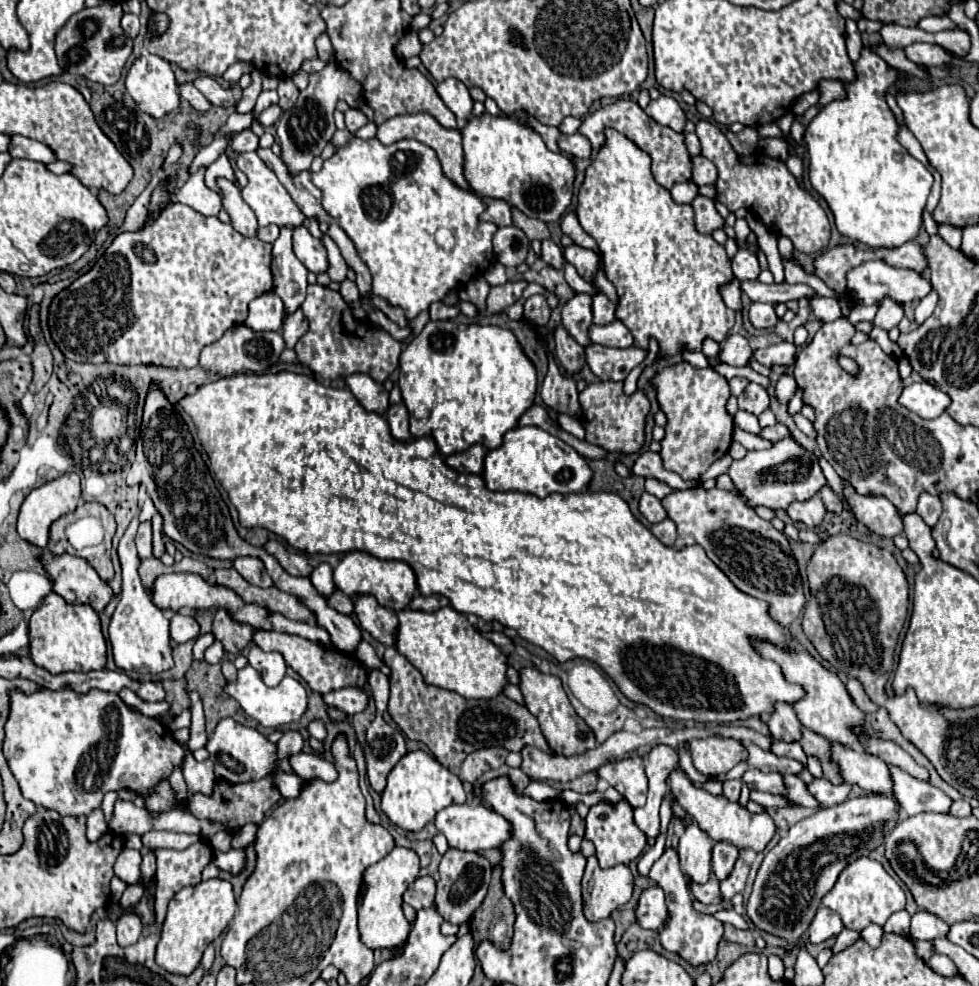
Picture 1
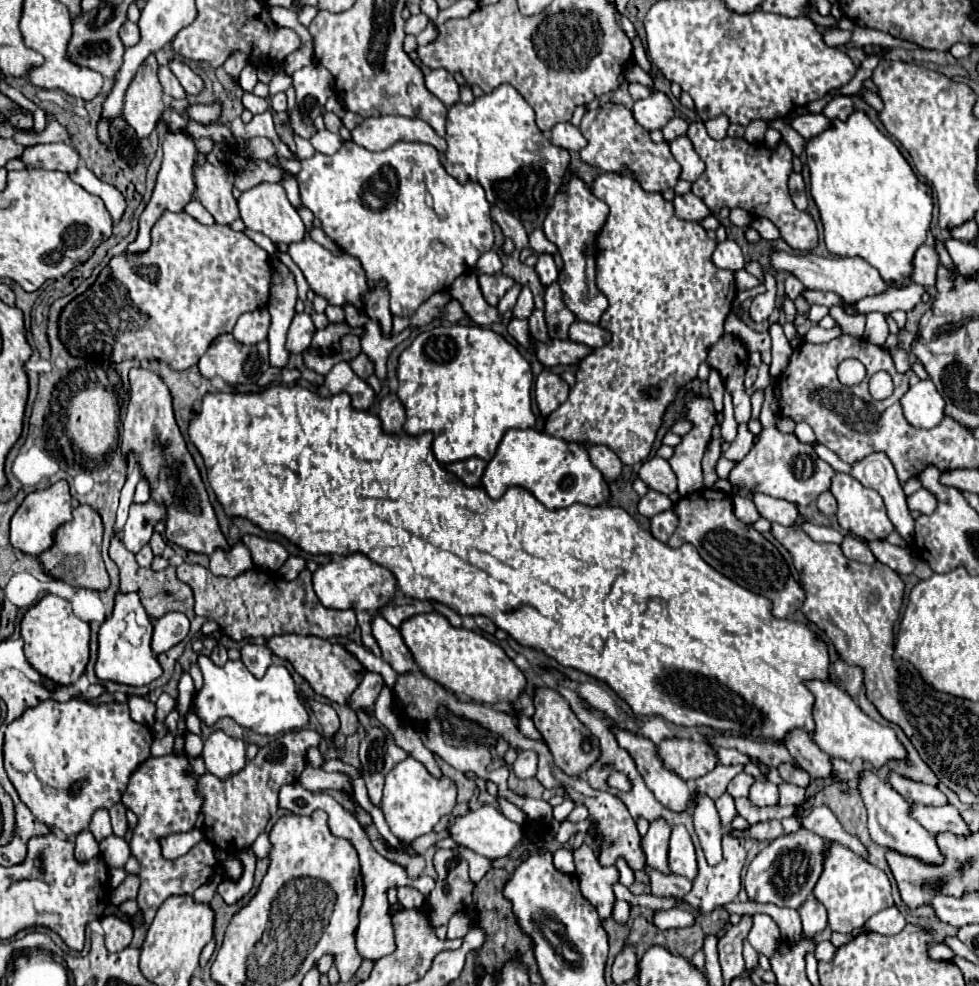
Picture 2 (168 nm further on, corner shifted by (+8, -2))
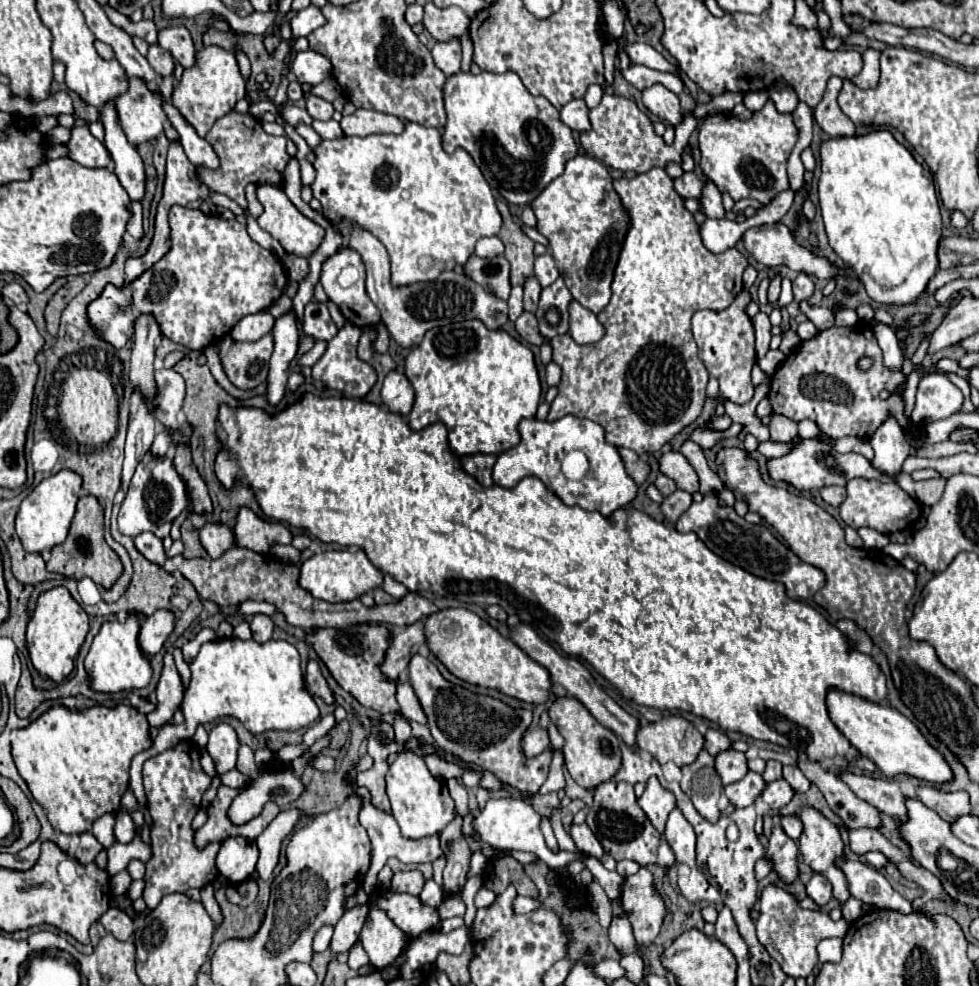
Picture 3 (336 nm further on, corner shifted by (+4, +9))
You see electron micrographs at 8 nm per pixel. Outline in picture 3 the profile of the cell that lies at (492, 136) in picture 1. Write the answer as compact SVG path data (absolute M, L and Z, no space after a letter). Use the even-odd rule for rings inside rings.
M458 72L444 84L444 104L448 114L448 122L442 134L444 150L452 154L456 148L464 148L482 170L488 184L496 188L496 192L510 204L530 204L554 178L564 172L566 162L578 154L572 130L560 122L558 110L544 96L532 96L514 72L480 72L478 76Z

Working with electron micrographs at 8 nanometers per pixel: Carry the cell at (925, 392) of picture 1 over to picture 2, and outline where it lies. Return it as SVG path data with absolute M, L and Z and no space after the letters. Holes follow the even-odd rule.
M920 381L910 387L910 391L902 397L902 409L904 417L910 425L920 429L932 429L944 419L944 407L946 401L936 391L934 383Z

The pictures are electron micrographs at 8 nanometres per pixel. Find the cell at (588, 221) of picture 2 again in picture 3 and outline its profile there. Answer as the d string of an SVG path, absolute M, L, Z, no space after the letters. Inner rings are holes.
M576 156L568 160L566 170L532 202L532 210L538 218L536 230L550 240L552 256L558 262L558 270L584 308L598 314L610 302L610 284L618 252L622 248L622 236L630 224L618 194L612 188L612 178L606 166L592 156ZM582 288L590 292L584 294Z

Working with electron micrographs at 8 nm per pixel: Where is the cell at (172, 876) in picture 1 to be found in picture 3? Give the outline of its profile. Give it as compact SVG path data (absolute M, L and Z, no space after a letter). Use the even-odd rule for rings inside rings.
M178 742L174 748L160 752L144 762L142 770L146 806L152 816L150 848L152 856L146 862L144 874L144 902L152 910L158 906L162 896L170 892L186 892L190 888L202 888L216 880L216 854L220 850L218 842L206 844L202 850L194 844L192 820L198 812L202 794L210 788L212 776L208 776L200 766L200 750L196 742Z

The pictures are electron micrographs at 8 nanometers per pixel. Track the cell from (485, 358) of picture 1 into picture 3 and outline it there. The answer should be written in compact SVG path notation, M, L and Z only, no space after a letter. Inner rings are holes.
M464 320L428 330L424 340L406 356L406 378L416 392L414 408L408 414L410 428L422 430L432 422L444 422L450 450L456 456L478 452L500 454L518 444L518 422L522 418L534 418L542 392L532 350L504 330L488 330L480 320Z

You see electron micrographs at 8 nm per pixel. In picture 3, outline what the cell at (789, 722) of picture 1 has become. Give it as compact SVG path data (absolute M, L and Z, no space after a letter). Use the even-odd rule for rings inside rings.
M840 770L838 776L842 782L846 782L850 786L850 790L858 798L866 800L874 808L886 812L892 818L896 818L896 816L900 820L906 818L906 806L904 806L906 796L898 790L894 780L876 778L872 774L854 774L850 770Z

